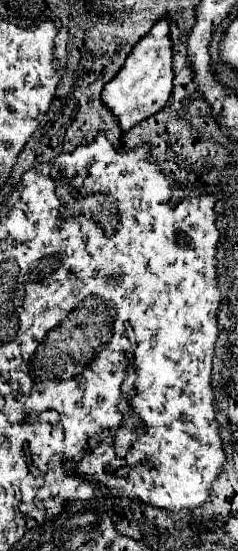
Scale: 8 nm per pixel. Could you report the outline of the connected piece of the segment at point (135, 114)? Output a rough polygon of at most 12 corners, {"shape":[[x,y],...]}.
{"shape":[[168,21],[138,41],[100,95],[122,133],[166,105]]}

